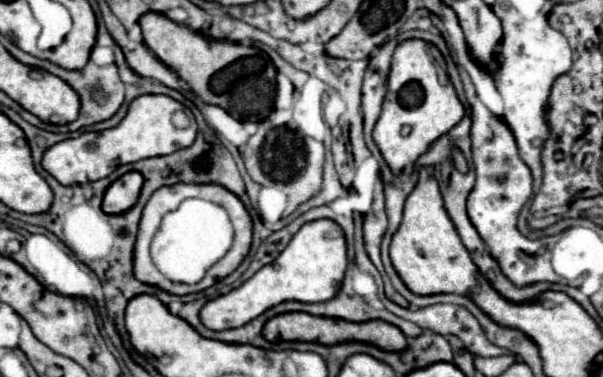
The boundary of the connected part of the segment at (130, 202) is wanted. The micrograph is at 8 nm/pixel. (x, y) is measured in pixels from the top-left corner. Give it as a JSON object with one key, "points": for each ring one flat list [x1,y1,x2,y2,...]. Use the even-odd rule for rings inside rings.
{"points":[[126,172,124,176,120,176,104,192,102,210,106,214,122,214,122,212,130,210,140,196,142,182,144,182,144,178,140,172]]}

